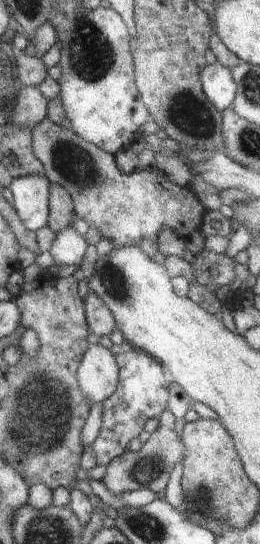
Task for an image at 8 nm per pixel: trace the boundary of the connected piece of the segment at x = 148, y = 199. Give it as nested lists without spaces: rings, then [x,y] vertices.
[[[48,117],[32,127],[33,151],[42,163],[43,174],[51,184],[62,185],[72,192],[75,200],[76,216],[84,220],[88,226],[95,228],[101,238],[108,238],[114,249],[122,247],[138,247],[146,256],[154,260],[158,254],[158,232],[168,228],[180,238],[186,237],[193,231],[202,228],[204,224],[204,208],[190,188],[180,188],[165,173],[158,168],[139,169],[131,173],[124,173],[115,160],[115,155],[106,152],[99,145],[85,141],[74,131],[69,131],[62,125],[54,124]]]

